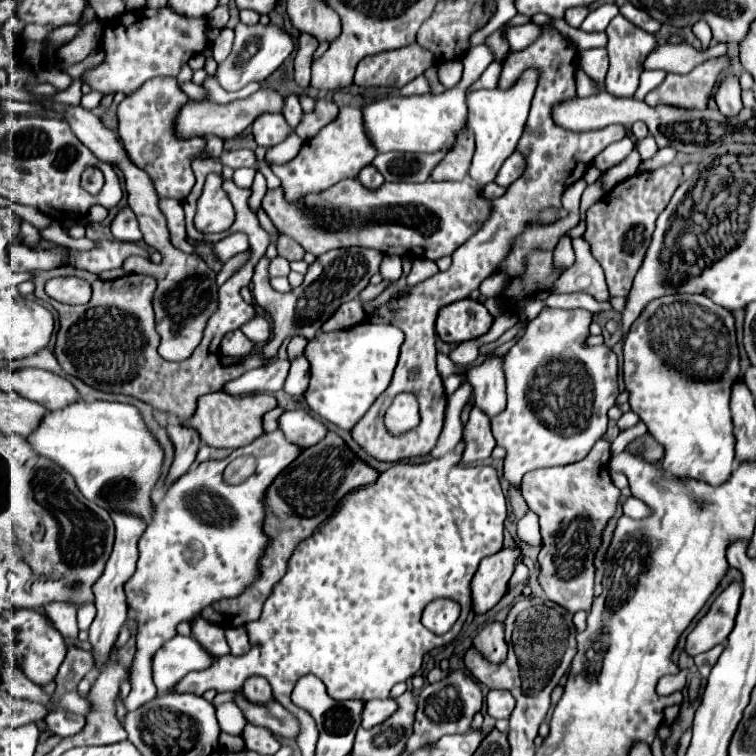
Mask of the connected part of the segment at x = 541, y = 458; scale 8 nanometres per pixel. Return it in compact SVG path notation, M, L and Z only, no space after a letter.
M545 308L535 320L527 324L527 330L521 334L521 338L515 342L515 346L503 356L503 372L505 372L505 382L507 382L507 408L491 420L491 430L499 446L507 450L505 456L505 478L513 484L521 484L521 478L525 472L535 470L535 468L545 468L545 466L563 466L563 464L573 464L577 460L583 460L593 444L605 434L607 430L607 412L599 412L599 404L615 404L617 394L619 394L619 384L617 384L617 356L611 348L607 346L587 346L585 338L589 336L589 324L591 324L591 312L587 310L555 310L555 308Z

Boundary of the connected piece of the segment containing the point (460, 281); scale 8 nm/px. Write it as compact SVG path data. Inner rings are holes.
M543 24L539 38L533 44L529 44L525 50L507 52L497 88L511 88L511 84L515 84L527 68L535 68L539 72L539 84L531 102L529 118L517 142L517 152L525 158L527 168L507 188L507 192L501 198L491 202L487 220L481 224L475 236L471 236L463 246L459 246L453 252L453 264L447 272L437 272L425 282L413 288L407 288L409 294L377 310L377 312L391 312L395 308L395 312L391 314L391 322L403 330L405 342L401 346L401 356L399 356L399 362L387 392L383 392L373 402L373 406L367 410L367 416L363 416L351 430L353 440L369 456L381 462L399 464L399 462L421 462L431 454L443 430L443 416L447 406L443 380L435 366L435 354L437 354L435 320L439 310L455 300L467 298L471 290L477 290L479 284L487 276L491 276L497 270L499 262L509 254L509 248L515 236L521 234L529 224L537 224L537 212L547 206L561 208L561 194L565 192L565 188L577 182L579 178L583 178L585 170L589 168L589 164L601 150L605 150L609 144L623 140L627 136L627 128L615 126L615 124L601 130L591 130L591 132L571 132L553 122L553 116L551 116L553 106L577 96L575 92L577 66L579 66L577 48L565 36L561 36L561 32L553 24ZM399 392L415 392L419 400L419 410L421 410L421 424L413 428L411 432L407 432L407 436L393 438L393 436L387 436L387 430L383 428L383 412L387 410L387 404L391 404L391 400Z

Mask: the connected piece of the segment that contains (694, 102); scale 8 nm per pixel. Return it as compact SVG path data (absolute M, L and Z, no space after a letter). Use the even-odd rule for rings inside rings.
M721 56L695 66L693 74L667 74L665 82L645 96L645 102L651 106L669 104L679 108L703 110L707 108L707 100L715 84L725 72L729 72L729 62L725 56Z

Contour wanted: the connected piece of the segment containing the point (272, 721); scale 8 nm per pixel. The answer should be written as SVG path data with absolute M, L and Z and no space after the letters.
M237 692L233 702L241 708L241 712L249 724L263 726L263 728L271 730L275 736L293 738L295 732L299 730L299 726L295 724L295 718L289 716L289 712L277 700L271 700L263 706L263 704L249 702L245 696L241 696L241 692Z

